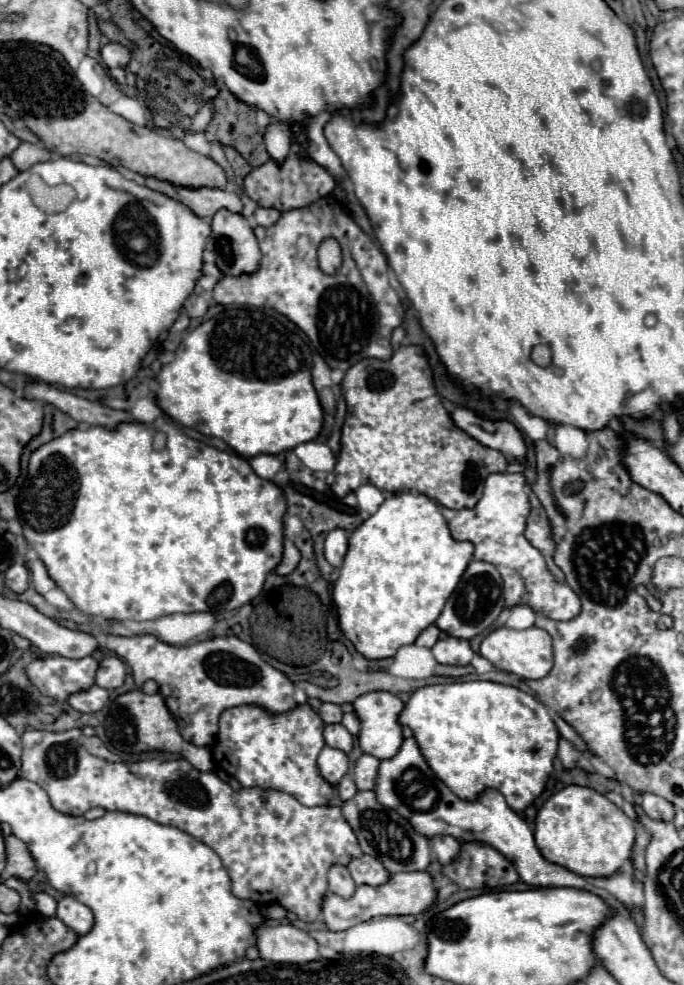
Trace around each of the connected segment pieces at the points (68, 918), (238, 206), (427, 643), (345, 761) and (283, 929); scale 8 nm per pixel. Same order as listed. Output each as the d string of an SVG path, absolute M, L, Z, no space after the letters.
M69 894L57 902L57 918L65 922L71 930L75 930L79 936L87 934L87 930L91 930L93 926L91 910Z
M147 178L147 186L181 202L199 218L213 218L213 214L221 208L227 208L229 212L235 212L235 214L243 212L241 198L227 190L217 190L217 188L191 190L191 188L181 188L181 186L177 188L163 180L157 180L157 178Z
M431 624L429 628L425 628L425 630L421 632L421 636L415 640L415 644L417 644L417 646L431 648L431 646L439 640L439 636L441 636L441 630L439 630L435 624Z
M325 746L321 750L319 758L317 758L317 766L319 766L321 776L329 784L335 786L339 782L339 778L343 778L343 774L347 774L347 770L349 770L349 758L341 750Z
M291 924L255 926L257 950L263 960L277 964L303 964L307 960L319 960L319 944L303 930Z

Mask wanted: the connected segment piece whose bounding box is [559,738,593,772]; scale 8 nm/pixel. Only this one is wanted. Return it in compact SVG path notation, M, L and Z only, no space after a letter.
M565 738L559 740L559 758L561 758L561 762L563 762L565 768L583 768L587 772L593 772L593 766L583 756L583 752L575 744L571 744L569 740L565 740Z

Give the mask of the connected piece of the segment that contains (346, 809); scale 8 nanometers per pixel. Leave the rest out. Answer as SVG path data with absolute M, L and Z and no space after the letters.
M359 790L351 800L343 802L341 810L343 810L345 820L353 828L361 850L365 854L377 858L379 862L383 862L383 866L387 866L387 870L391 870L393 874L427 870L427 866L431 862L429 840L415 834L415 830L411 830L411 824L405 818L401 818L395 810L385 808L379 802L375 802L375 792Z

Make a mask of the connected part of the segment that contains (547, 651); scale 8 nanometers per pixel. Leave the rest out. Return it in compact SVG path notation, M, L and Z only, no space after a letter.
M537 626L527 630L509 630L509 628L497 628L493 630L483 642L481 642L481 656L485 656L497 670L513 672L519 678L527 680L539 680L549 674L553 668L553 646L551 636L545 630L539 630Z

